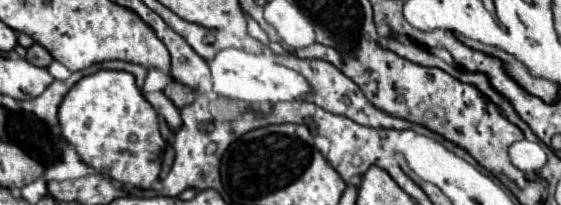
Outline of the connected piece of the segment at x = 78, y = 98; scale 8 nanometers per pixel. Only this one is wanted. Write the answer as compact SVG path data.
M96 71L92 75L82 77L72 89L70 95L62 101L62 107L58 109L58 119L62 127L62 137L70 143L74 143L78 155L92 165L100 175L106 175L118 183L134 185L142 189L150 189L152 183L160 175L162 165L162 153L166 149L166 143L158 129L158 115L150 107L150 103L142 97L142 91L136 87L134 75L126 71Z

